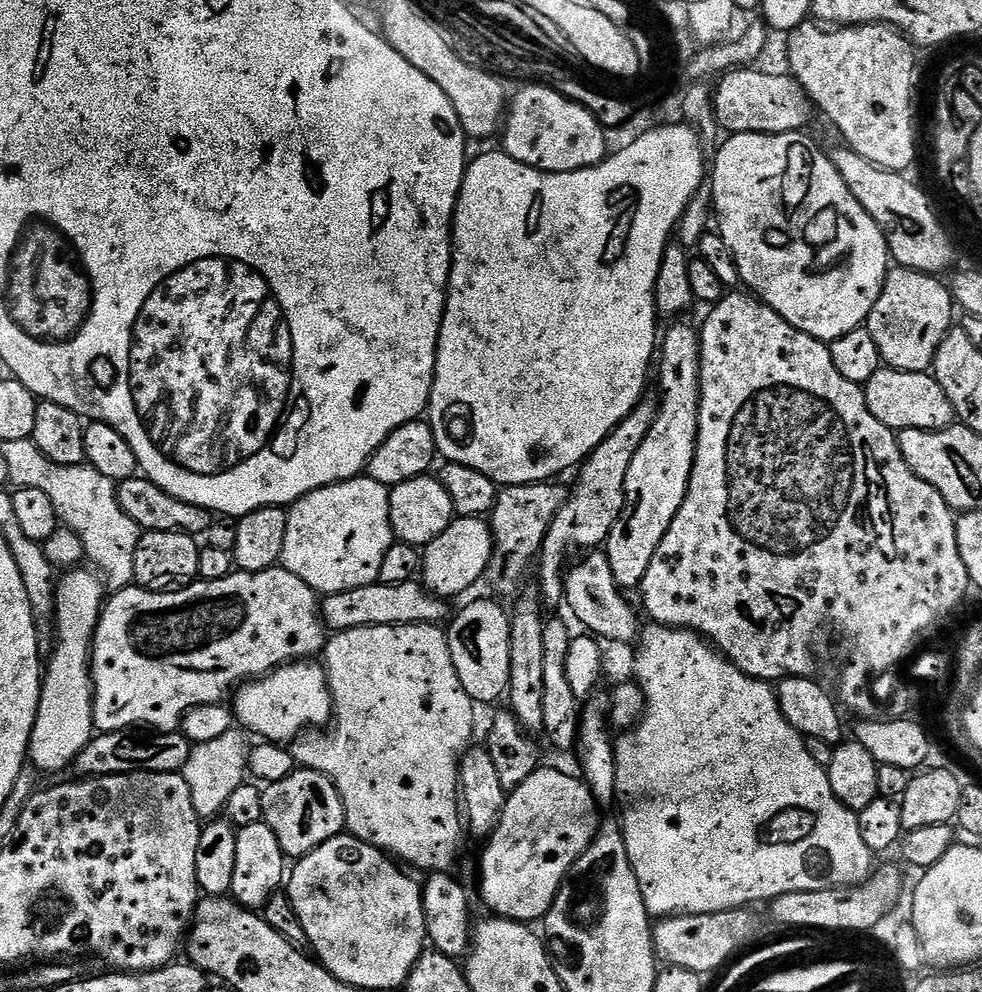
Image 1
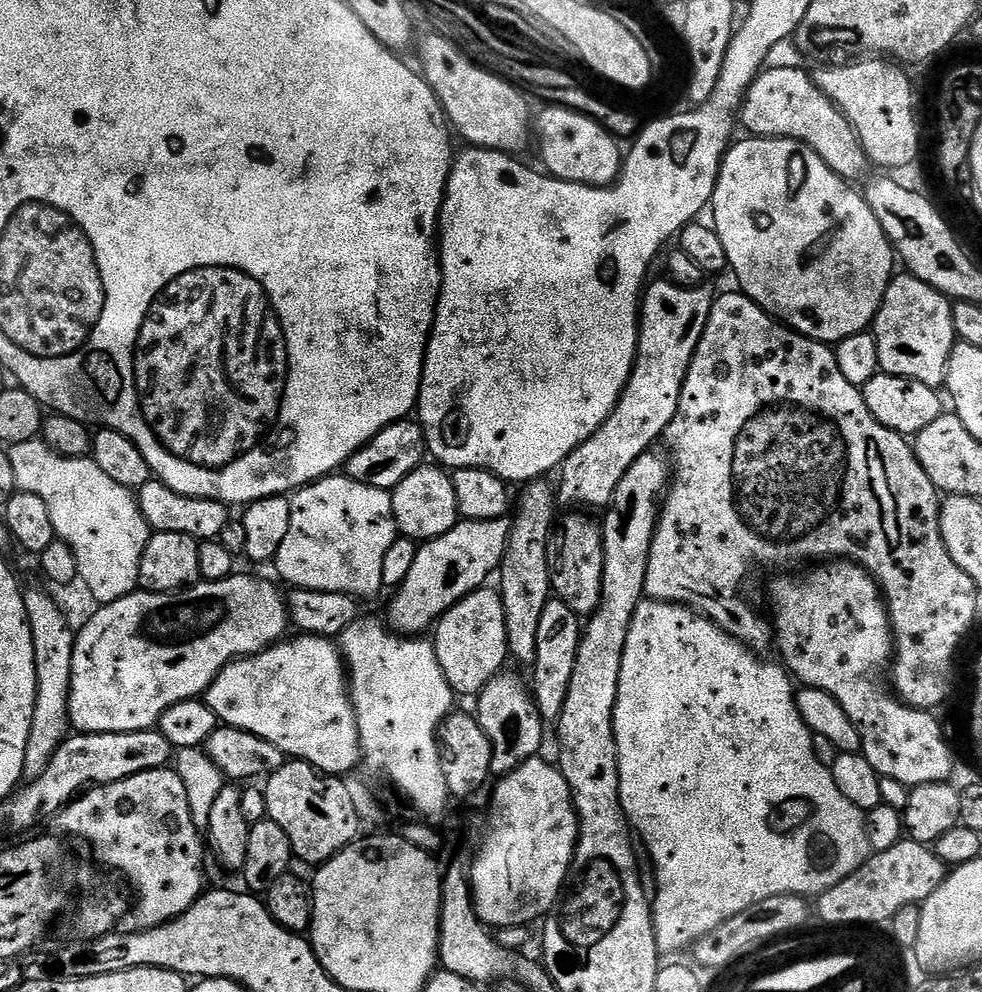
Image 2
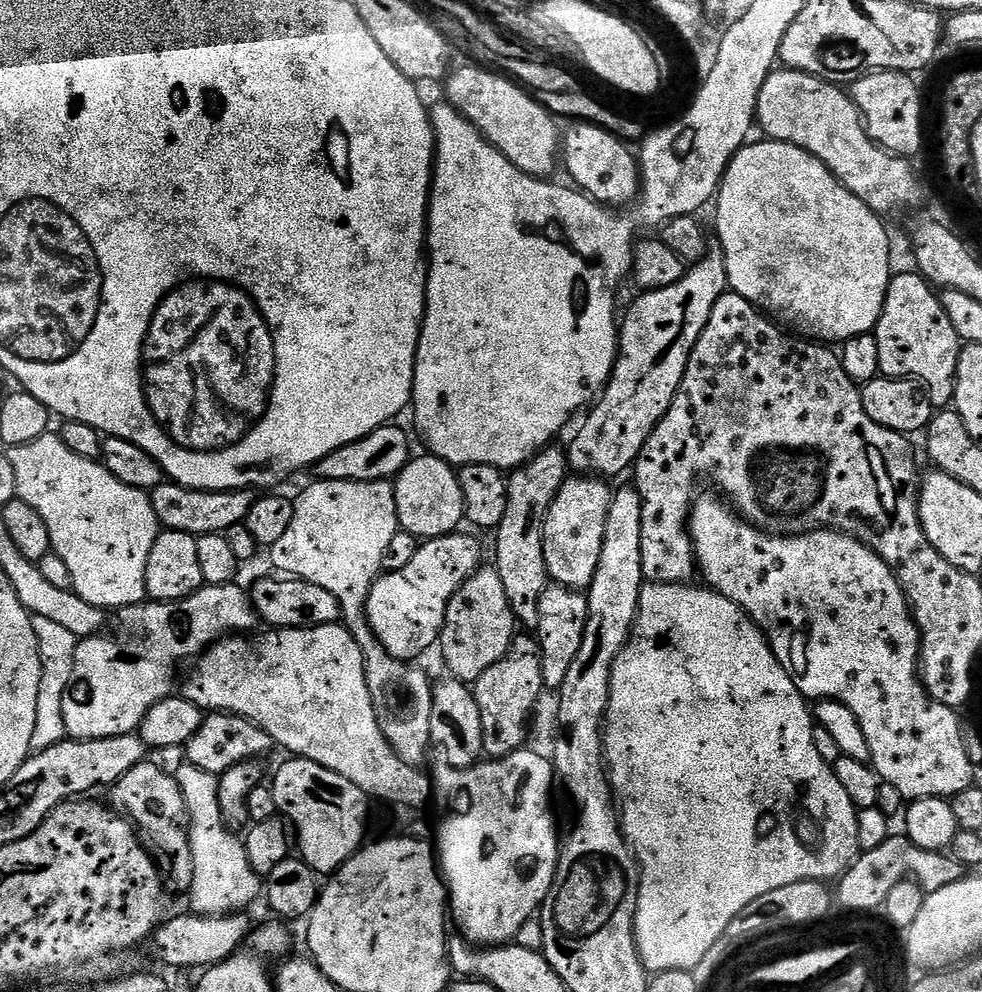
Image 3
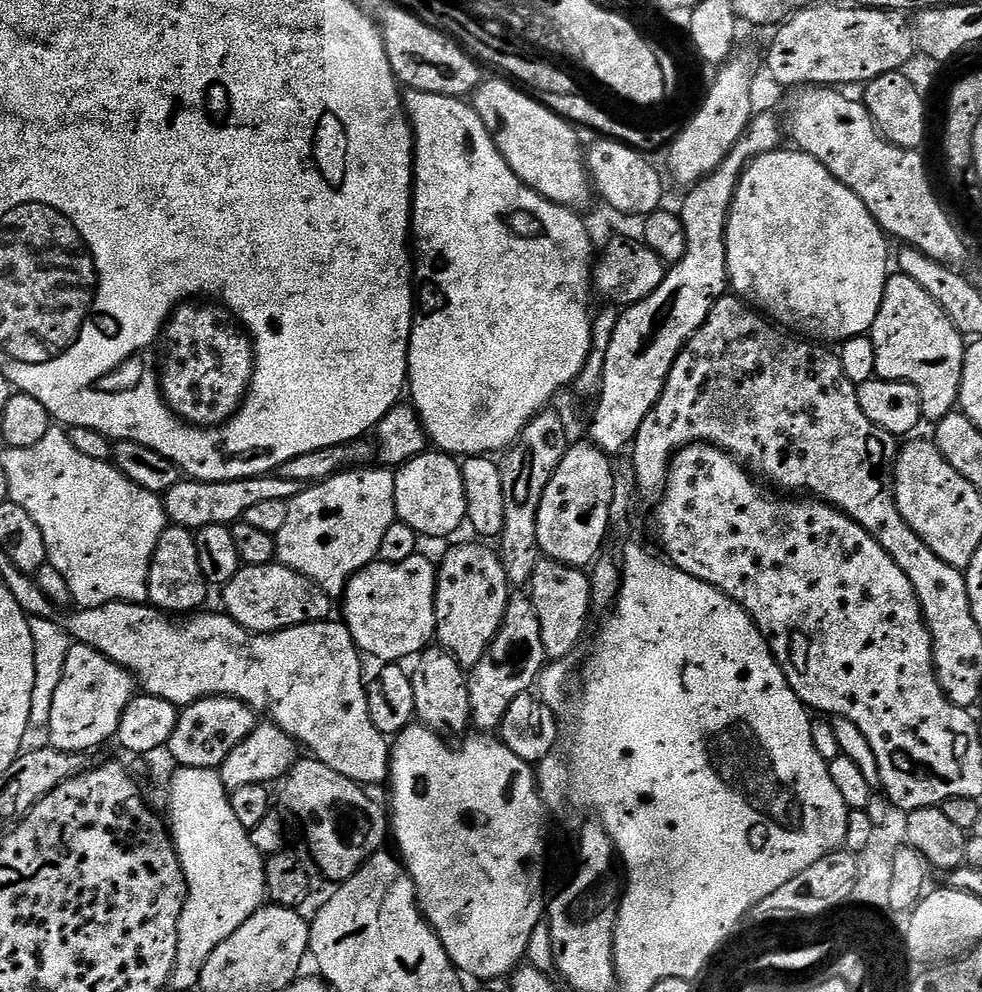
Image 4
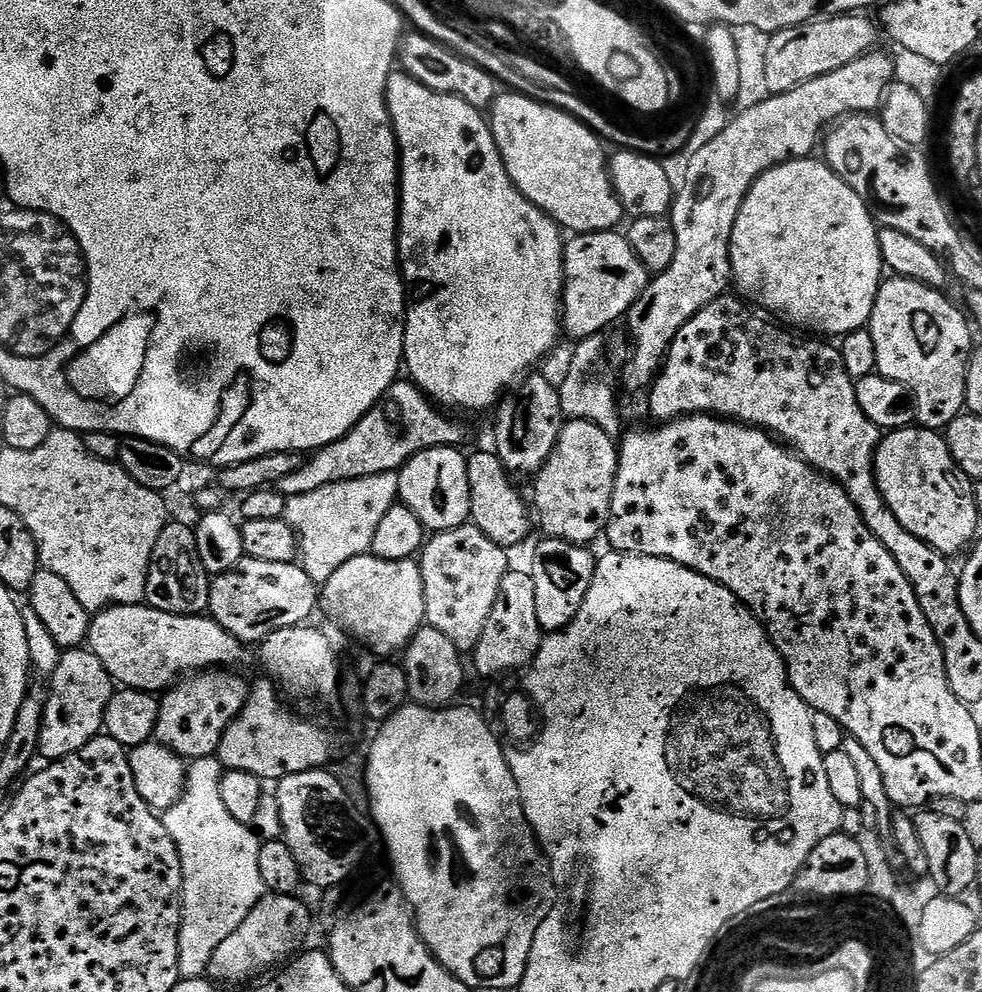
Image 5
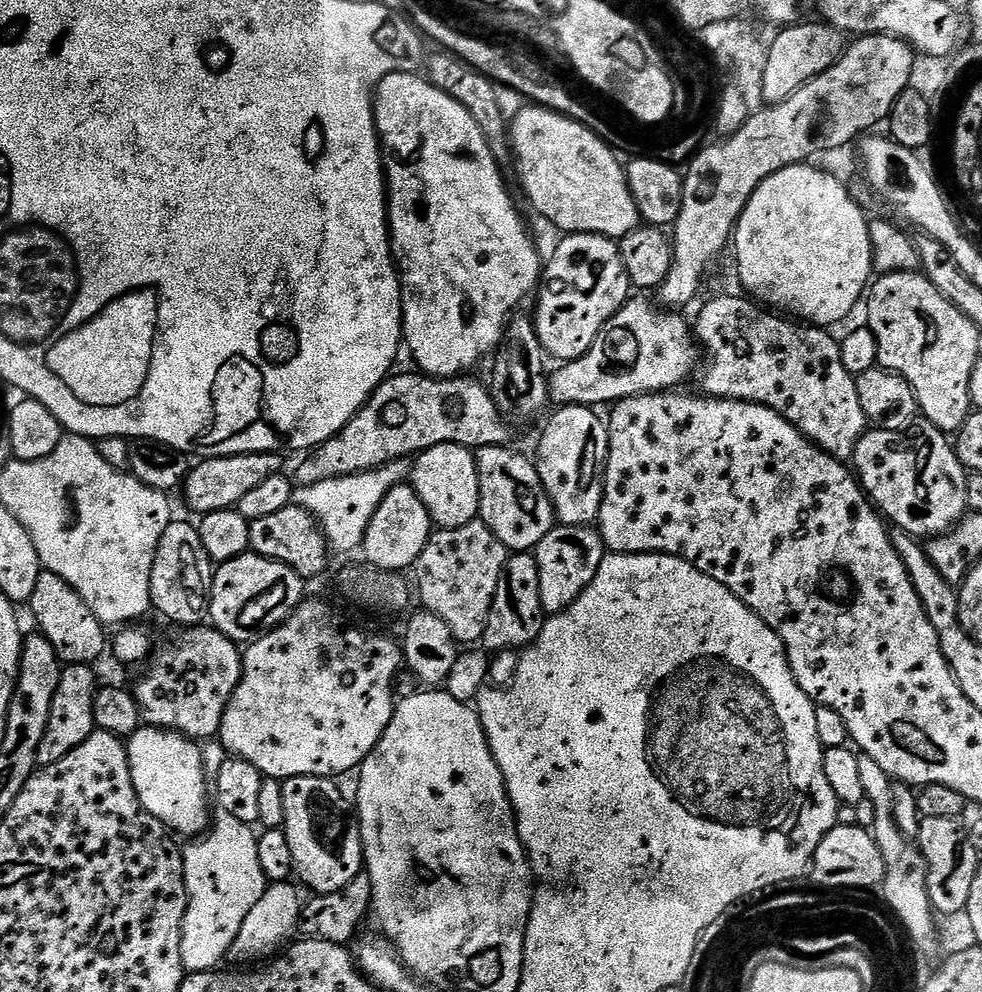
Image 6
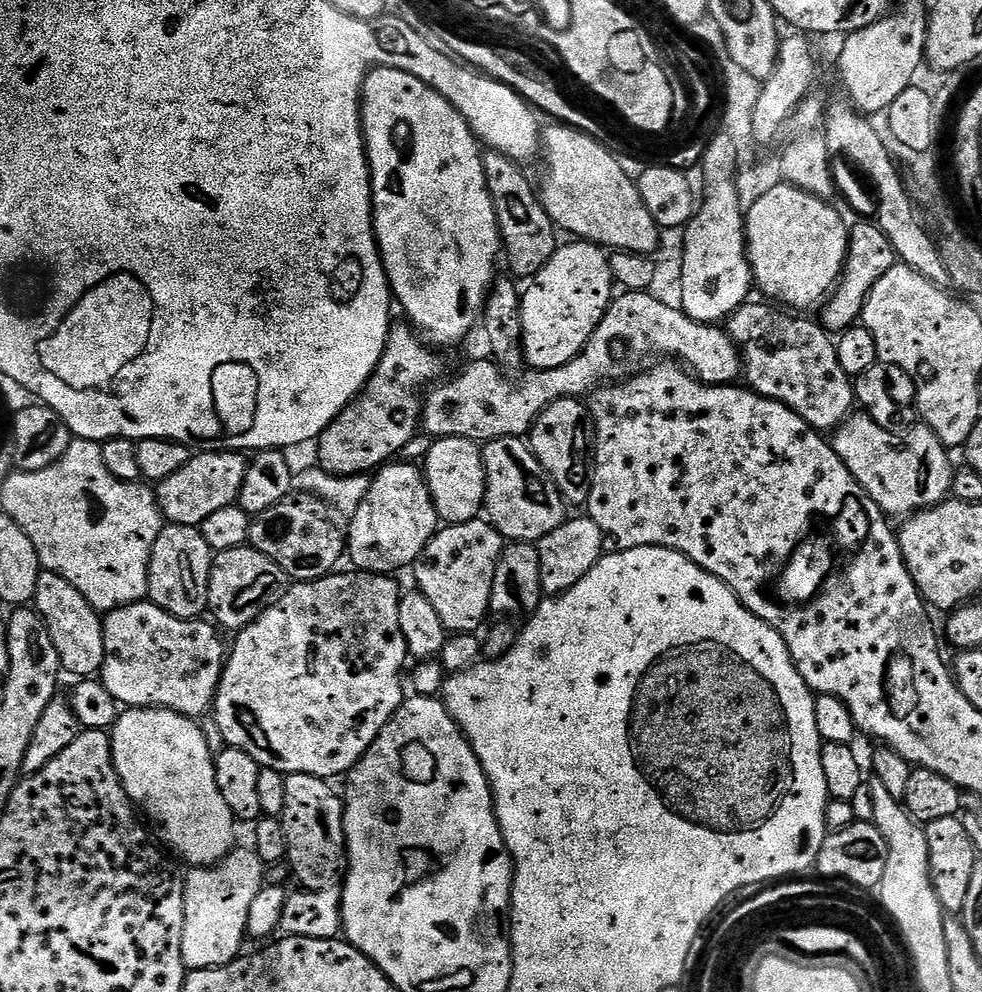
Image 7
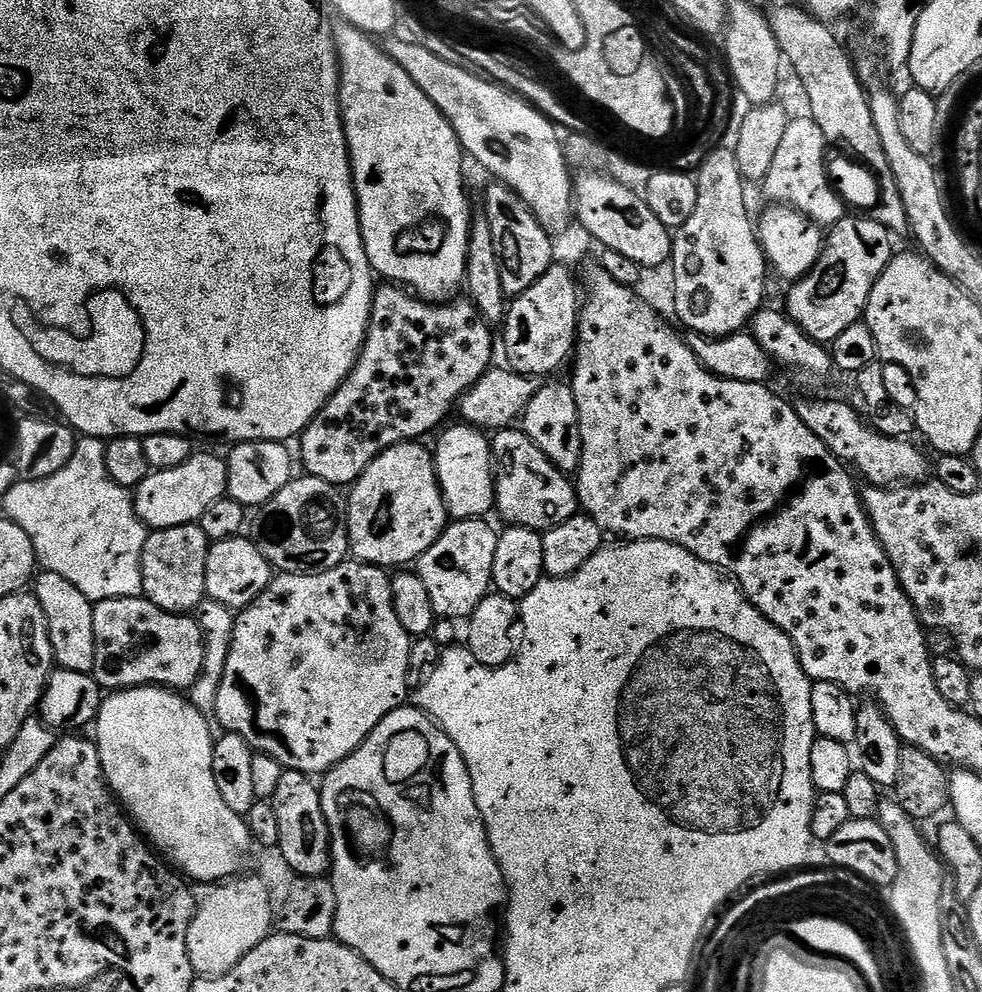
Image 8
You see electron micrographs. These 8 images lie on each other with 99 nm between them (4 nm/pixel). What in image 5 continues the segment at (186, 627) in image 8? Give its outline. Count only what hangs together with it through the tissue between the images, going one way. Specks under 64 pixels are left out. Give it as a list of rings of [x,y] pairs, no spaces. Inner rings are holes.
[[[201,670],[181,679],[167,689],[159,697],[160,710],[155,735],[158,743],[188,762],[207,756],[216,756],[226,730],[238,718],[242,706],[246,706],[248,697],[249,681],[244,681],[242,677],[235,676],[234,673],[235,671],[232,670]]]

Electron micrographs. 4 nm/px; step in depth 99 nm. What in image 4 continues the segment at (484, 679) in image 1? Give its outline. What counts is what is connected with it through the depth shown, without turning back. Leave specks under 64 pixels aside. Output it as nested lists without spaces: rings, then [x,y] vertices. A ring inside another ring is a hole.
[[[487,543],[456,544],[444,557],[438,560],[438,575],[436,578],[436,634],[439,647],[445,648],[465,670],[471,670],[482,662],[488,653],[489,646],[498,634],[510,595],[508,575],[504,569],[499,551],[495,547],[487,548]]]

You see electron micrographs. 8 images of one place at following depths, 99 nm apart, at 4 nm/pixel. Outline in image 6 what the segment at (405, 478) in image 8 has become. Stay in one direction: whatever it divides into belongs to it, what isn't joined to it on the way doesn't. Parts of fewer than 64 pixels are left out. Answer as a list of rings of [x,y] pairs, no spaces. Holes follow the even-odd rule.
[[[405,482],[394,486],[386,498],[382,498],[382,506],[374,510],[374,518],[370,518],[370,526],[364,535],[362,553],[369,565],[381,572],[403,573],[403,568],[411,569],[422,554],[432,536],[434,525],[422,498]]]

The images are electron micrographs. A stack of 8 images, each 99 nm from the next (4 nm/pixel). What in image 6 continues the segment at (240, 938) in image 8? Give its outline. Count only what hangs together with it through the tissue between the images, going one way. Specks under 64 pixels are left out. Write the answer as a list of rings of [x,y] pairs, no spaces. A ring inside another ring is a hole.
[[[220,814],[211,821],[210,827],[191,842],[183,845],[184,881],[188,891],[188,905],[182,922],[182,966],[185,973],[210,972],[221,967],[220,964],[232,951],[234,938],[238,938],[238,930],[242,922],[246,922],[246,914],[254,906],[260,895],[264,893],[270,881],[262,874],[262,866],[258,862],[257,833],[249,825],[238,822],[238,818]]]

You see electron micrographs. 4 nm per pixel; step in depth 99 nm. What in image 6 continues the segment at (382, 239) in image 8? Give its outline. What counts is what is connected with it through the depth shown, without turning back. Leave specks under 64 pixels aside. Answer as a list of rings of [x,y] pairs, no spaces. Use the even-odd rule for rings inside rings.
[[[392,72],[380,83],[374,93],[374,111],[376,114],[376,133],[380,135],[380,151],[384,158],[384,171],[388,185],[388,231],[392,242],[392,254],[400,274],[400,297],[404,299],[404,339],[406,352],[416,359],[415,367],[425,376],[433,378],[451,378],[471,373],[472,367],[484,355],[495,353],[504,339],[504,328],[509,316],[528,295],[537,291],[542,280],[542,256],[504,185],[501,165],[490,154],[490,146],[472,115],[465,110],[450,94],[437,88],[431,80],[415,72]]]

